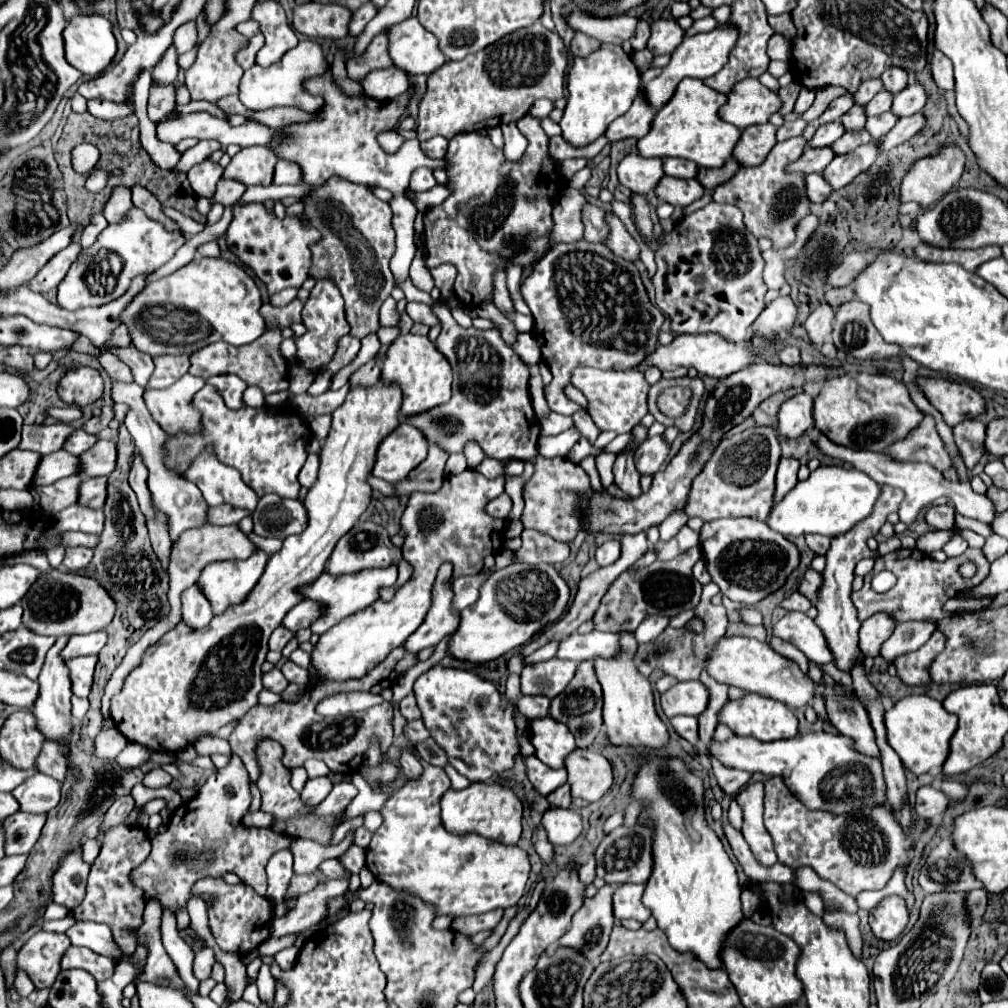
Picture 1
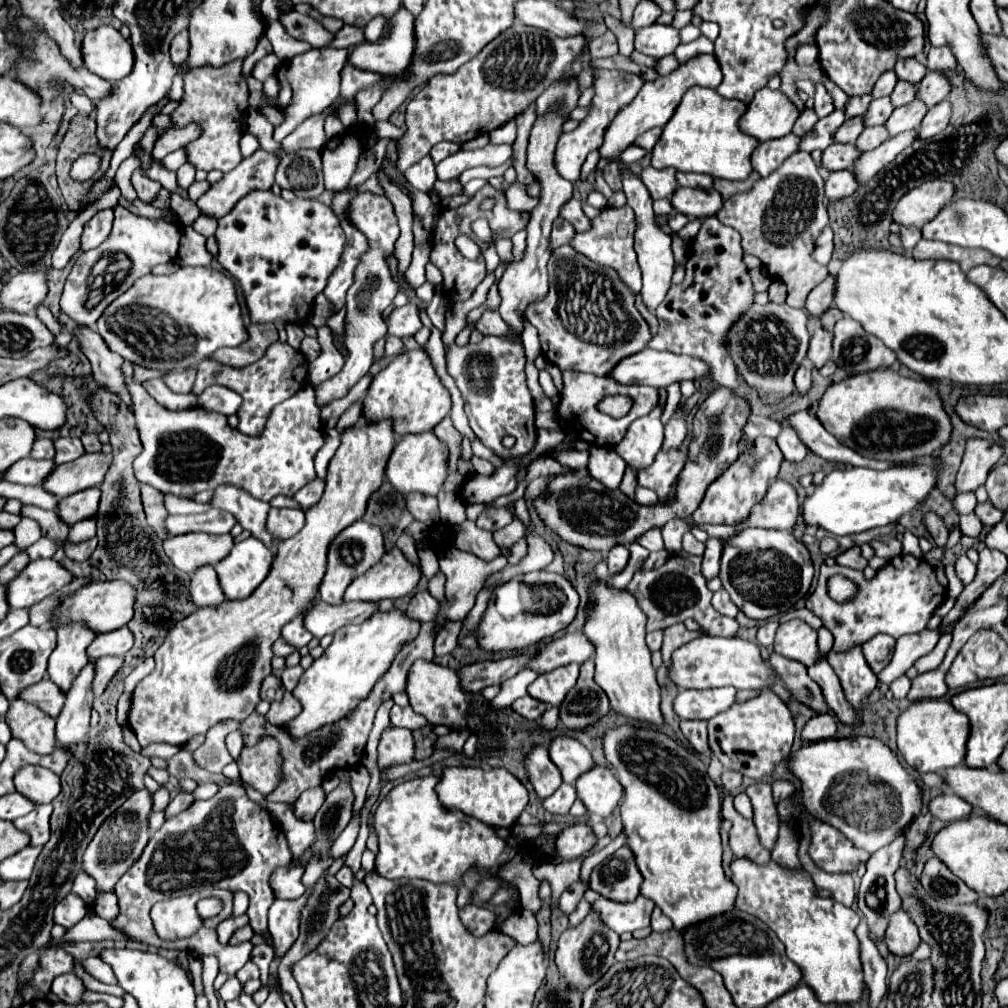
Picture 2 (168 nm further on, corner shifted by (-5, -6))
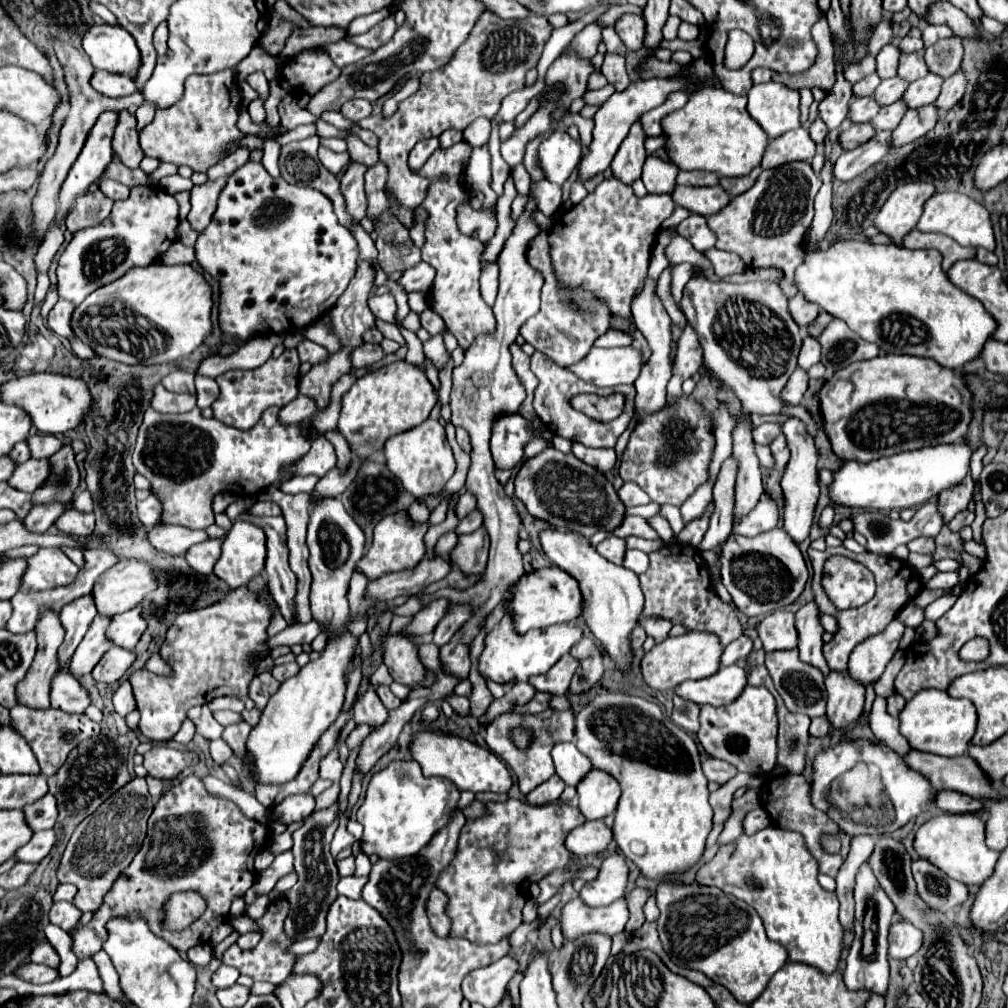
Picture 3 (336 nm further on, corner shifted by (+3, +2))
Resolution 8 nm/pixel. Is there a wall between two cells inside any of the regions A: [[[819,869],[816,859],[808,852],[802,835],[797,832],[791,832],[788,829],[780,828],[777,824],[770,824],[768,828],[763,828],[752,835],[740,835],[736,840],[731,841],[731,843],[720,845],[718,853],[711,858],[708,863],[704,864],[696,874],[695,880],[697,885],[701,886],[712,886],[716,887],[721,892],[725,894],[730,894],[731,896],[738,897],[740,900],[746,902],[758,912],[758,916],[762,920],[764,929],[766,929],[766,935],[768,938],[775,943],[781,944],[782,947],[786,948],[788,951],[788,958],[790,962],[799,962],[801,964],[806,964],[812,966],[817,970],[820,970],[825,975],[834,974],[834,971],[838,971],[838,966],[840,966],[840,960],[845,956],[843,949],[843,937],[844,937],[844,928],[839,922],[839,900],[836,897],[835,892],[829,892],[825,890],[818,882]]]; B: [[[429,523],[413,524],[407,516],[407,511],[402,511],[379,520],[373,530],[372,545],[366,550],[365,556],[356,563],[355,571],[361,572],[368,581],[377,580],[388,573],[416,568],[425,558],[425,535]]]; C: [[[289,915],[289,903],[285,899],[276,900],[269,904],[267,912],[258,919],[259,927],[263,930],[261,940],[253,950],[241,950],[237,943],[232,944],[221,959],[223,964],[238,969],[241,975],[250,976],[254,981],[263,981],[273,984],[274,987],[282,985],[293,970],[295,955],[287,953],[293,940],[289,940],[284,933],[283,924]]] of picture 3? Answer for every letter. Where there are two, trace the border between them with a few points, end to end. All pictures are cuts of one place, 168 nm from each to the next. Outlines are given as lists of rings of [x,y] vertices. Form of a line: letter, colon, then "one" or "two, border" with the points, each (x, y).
A: one
B: one
C: one

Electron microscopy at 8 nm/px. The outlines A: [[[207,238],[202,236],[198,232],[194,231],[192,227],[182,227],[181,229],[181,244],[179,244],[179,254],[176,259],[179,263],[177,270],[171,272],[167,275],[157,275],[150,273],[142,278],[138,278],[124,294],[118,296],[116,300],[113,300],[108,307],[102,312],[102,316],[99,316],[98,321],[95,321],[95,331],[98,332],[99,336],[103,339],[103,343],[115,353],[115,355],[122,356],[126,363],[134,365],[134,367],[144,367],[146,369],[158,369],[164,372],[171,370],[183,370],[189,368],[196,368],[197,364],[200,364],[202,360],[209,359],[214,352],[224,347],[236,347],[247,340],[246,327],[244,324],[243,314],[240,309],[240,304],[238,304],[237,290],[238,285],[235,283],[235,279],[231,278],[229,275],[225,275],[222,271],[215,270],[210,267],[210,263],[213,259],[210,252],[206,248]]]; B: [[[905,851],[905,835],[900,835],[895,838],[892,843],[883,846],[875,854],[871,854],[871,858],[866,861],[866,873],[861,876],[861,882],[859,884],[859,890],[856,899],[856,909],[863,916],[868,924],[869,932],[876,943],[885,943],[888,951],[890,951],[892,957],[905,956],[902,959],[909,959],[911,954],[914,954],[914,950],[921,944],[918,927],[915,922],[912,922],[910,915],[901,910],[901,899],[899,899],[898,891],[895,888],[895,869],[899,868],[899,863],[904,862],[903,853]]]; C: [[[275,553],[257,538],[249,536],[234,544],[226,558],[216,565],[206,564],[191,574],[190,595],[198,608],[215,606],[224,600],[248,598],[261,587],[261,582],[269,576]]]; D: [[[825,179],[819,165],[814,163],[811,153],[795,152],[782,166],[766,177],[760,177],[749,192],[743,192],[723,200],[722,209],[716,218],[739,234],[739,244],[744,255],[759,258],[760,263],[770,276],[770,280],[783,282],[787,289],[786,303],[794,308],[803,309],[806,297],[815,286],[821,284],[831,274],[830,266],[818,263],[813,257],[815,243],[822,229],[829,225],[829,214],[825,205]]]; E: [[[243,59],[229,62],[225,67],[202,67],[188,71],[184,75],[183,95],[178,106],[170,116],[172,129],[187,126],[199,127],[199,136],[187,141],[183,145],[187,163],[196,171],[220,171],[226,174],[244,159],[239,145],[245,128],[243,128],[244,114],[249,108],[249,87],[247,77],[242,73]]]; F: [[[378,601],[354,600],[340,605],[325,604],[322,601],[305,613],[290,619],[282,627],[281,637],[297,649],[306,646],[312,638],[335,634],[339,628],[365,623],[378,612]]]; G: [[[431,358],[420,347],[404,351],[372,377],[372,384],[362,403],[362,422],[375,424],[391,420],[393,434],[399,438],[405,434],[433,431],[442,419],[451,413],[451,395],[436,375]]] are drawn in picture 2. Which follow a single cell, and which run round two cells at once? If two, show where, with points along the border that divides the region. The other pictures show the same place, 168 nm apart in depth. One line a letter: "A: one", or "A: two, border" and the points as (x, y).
A: two, border (209, 265), (194, 266), (180, 266)
B: two, border (900, 908), (889, 920), (888, 926), (885, 929), (885, 942)
C: two, border (214, 565), (219, 585), (226, 598)
D: one
E: one
F: two, border (305, 613), (304, 626), (314, 636)
G: one

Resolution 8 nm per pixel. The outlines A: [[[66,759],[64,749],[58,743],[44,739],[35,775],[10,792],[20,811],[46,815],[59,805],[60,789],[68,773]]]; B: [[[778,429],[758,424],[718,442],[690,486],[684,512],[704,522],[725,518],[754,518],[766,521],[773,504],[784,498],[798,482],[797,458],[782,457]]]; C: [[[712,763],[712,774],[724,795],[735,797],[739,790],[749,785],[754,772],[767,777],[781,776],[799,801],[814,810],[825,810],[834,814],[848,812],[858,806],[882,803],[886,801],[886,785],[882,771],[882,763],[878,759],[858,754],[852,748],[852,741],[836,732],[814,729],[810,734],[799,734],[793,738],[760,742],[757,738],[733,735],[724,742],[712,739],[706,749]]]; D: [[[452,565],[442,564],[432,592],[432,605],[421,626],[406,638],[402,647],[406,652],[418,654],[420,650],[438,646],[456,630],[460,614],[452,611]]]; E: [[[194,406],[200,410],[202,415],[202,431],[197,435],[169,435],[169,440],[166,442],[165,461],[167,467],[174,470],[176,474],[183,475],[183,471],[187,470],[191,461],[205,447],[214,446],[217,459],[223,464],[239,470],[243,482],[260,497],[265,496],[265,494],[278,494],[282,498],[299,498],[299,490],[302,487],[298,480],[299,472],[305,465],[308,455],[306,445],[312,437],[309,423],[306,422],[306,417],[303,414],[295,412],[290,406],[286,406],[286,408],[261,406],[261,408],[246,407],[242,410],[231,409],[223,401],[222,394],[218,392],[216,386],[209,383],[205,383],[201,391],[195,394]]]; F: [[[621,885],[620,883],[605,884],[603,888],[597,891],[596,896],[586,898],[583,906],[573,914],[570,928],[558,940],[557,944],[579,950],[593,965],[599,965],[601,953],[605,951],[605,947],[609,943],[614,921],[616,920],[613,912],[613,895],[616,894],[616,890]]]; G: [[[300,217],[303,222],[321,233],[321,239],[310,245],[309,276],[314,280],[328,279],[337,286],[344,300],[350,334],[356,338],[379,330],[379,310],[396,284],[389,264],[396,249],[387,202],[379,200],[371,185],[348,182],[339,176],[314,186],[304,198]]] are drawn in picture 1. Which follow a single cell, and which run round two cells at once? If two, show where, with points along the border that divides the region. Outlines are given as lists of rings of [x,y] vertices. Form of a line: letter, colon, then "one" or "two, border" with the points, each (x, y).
A: two, border (36, 773), (45, 773), (61, 785)
B: two, border (782, 457), (777, 464), (775, 472), (774, 502)
C: two, border (711, 757), (714, 757), (726, 767), (746, 770), (751, 774)
D: one
E: one
F: one
G: one

